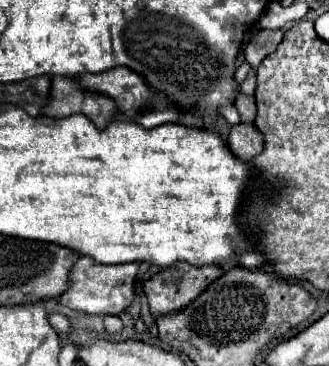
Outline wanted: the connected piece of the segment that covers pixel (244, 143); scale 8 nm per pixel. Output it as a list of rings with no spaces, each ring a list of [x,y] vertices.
[[[236,124],[228,134],[230,152],[242,162],[250,162],[264,148],[264,138],[254,124]]]

